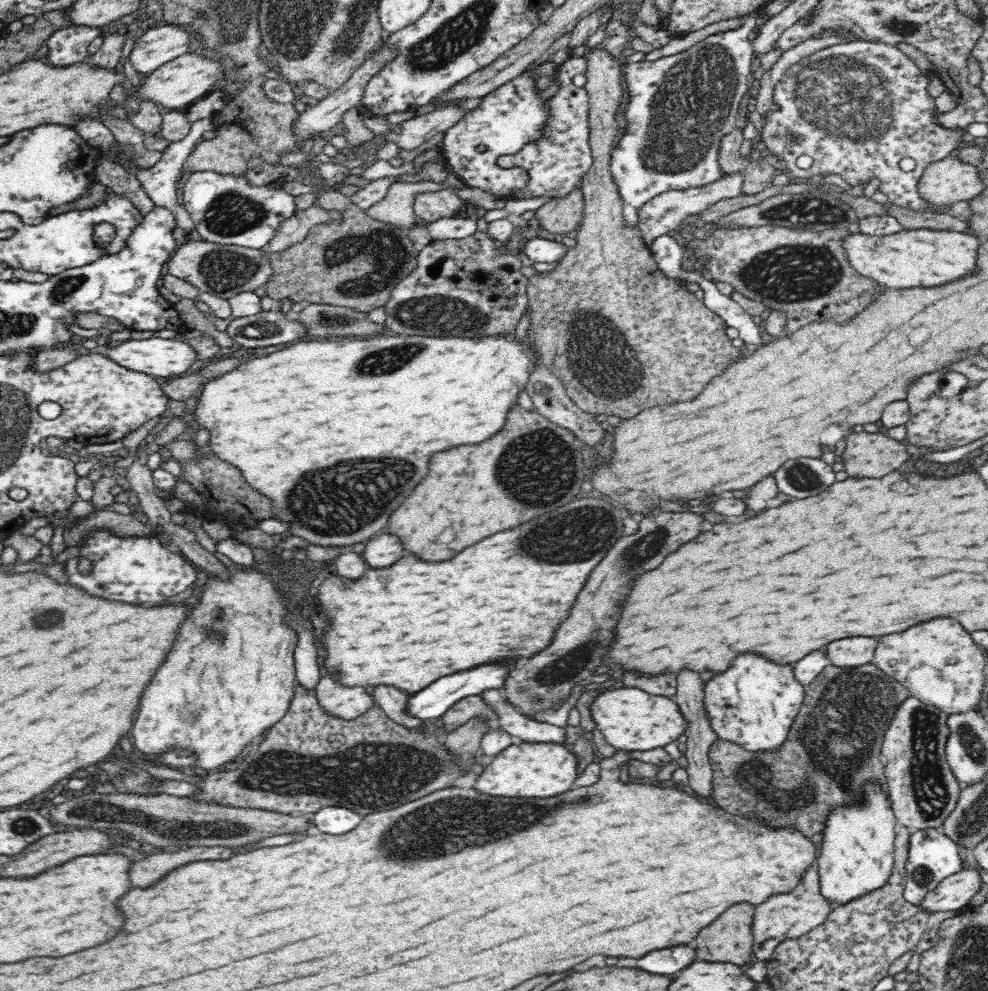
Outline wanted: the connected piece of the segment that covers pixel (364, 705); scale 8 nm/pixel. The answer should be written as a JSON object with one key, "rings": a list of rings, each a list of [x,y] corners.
{"rings":[[[326,676],[318,681],[315,693],[325,712],[342,720],[359,718],[374,706],[375,701],[365,688],[342,686]]]}

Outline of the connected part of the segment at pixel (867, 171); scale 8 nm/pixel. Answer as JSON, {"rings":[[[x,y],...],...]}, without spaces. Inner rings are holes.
{"rings":[[[857,40],[856,42],[844,43],[837,48],[826,48],[824,50],[818,50],[806,58],[802,58],[802,61],[795,65],[789,66],[788,70],[782,75],[780,82],[775,86],[773,94],[773,103],[777,106],[776,110],[770,111],[765,114],[766,122],[762,126],[758,138],[761,140],[761,144],[766,146],[770,152],[782,157],[786,161],[787,172],[796,176],[796,178],[810,178],[811,176],[828,176],[828,174],[838,174],[842,176],[844,180],[852,187],[858,187],[858,184],[868,184],[870,180],[880,180],[880,186],[878,191],[888,197],[888,200],[896,206],[902,206],[902,208],[908,208],[908,210],[916,210],[916,212],[928,213],[930,211],[930,203],[920,195],[918,189],[918,180],[922,176],[924,169],[933,162],[946,158],[950,152],[960,148],[960,142],[964,138],[964,132],[966,129],[946,128],[942,127],[942,124],[938,123],[938,117],[936,115],[936,103],[935,98],[928,93],[928,84],[931,79],[931,74],[922,71],[910,58],[904,55],[897,47],[888,44],[876,44],[868,40]],[[800,156],[810,156],[812,158],[812,164],[809,168],[802,169],[798,167],[798,158]],[[902,158],[912,158],[916,161],[915,169],[912,171],[904,171],[900,168],[898,163]]]}

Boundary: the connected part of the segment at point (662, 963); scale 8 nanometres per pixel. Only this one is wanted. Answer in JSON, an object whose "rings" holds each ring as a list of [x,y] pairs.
{"rings":[[[684,944],[684,946],[650,952],[640,960],[636,960],[636,968],[642,968],[652,974],[674,974],[688,968],[688,964],[692,964],[694,960],[696,960],[696,952]]]}

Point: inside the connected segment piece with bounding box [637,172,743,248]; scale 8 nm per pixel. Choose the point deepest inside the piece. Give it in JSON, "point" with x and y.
{"point":[661,214]}

